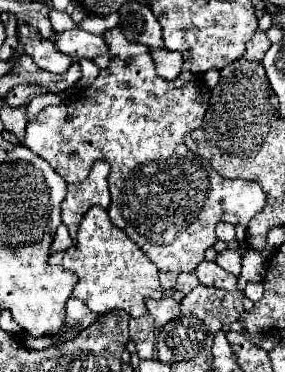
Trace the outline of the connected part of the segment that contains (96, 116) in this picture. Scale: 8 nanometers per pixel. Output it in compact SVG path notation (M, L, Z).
M119 27L103 33L105 43L111 51L111 65L99 73L99 77L85 89L77 93L75 99L65 99L59 105L45 107L33 121L27 123L25 147L35 155L43 157L55 173L59 173L67 183L79 183L87 177L93 163L103 159L111 165L109 191L111 191L111 221L123 229L159 267L159 279L163 291L171 291L177 283L179 273L191 273L203 259L205 251L217 243L215 225L219 221L243 225L255 217L265 205L265 193L255 181L245 179L225 179L211 169L207 161L195 157L187 145L187 131L199 129L209 107L209 89L199 79L177 89L171 81L157 75L151 49L145 45L127 41Z

